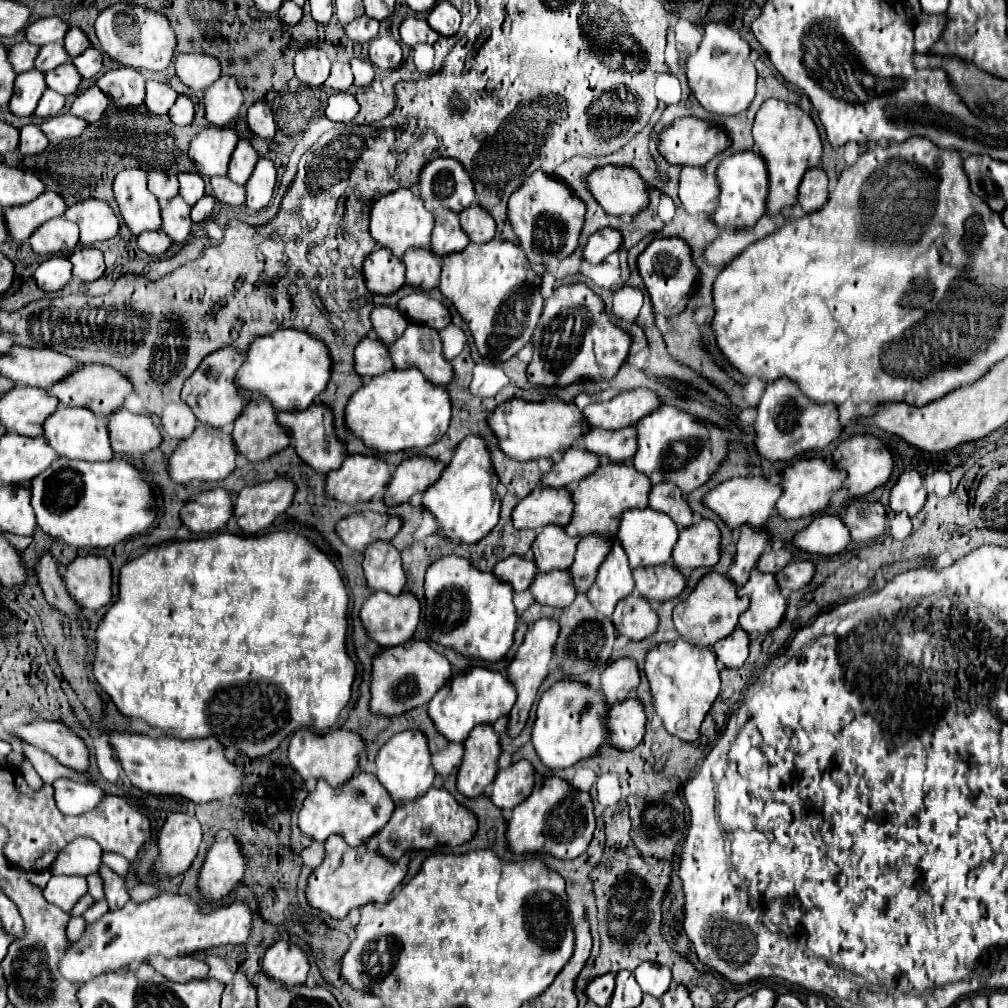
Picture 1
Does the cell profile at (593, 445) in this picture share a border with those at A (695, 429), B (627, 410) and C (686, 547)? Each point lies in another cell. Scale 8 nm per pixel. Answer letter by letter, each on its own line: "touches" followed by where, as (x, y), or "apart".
A: touches (636, 443)
B: touches (613, 429)
C: apart

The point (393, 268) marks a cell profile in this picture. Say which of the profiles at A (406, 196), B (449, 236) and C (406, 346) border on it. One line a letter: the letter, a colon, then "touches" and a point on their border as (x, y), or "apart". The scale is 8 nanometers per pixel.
A: touches (391, 251)
B: apart
C: apart

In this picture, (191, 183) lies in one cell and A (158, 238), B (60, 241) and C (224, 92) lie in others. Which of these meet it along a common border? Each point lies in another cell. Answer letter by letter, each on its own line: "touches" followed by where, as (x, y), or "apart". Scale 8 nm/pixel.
A: apart
B: apart
C: apart

